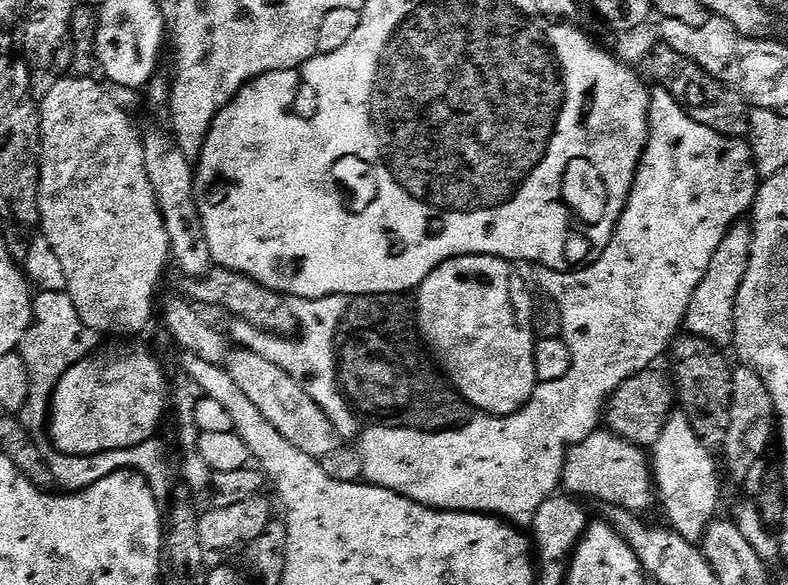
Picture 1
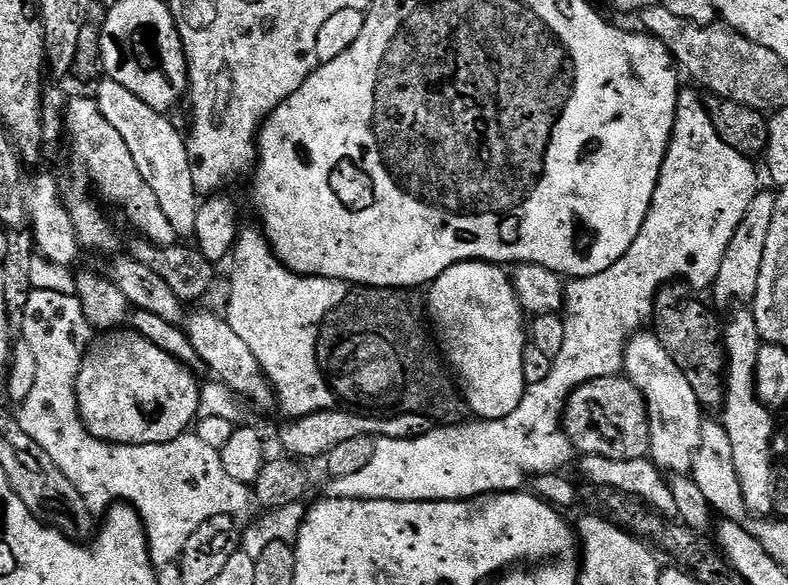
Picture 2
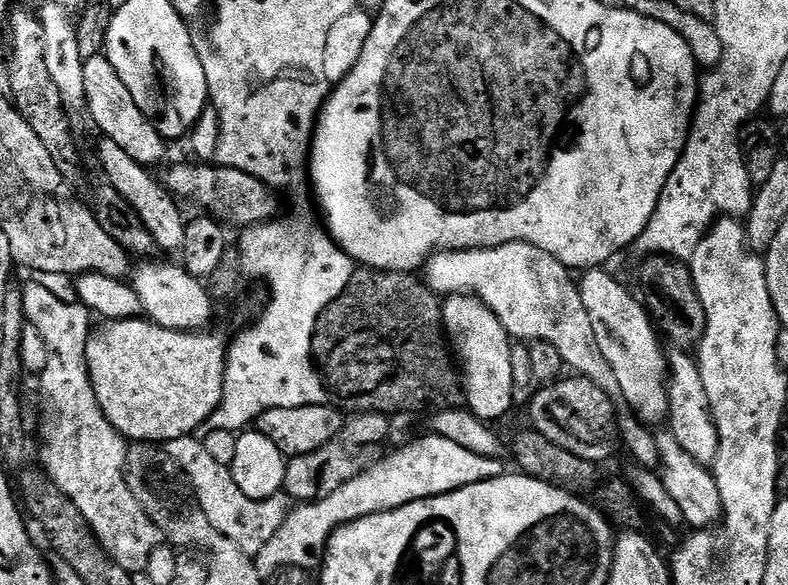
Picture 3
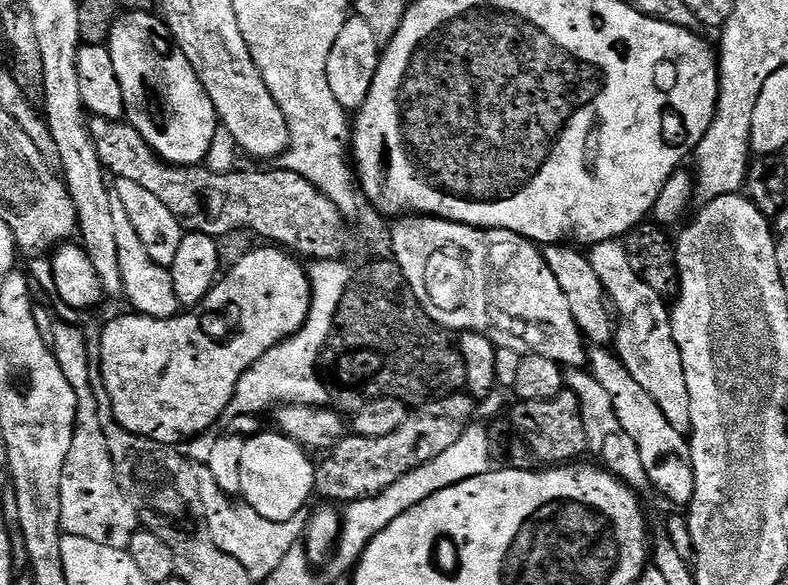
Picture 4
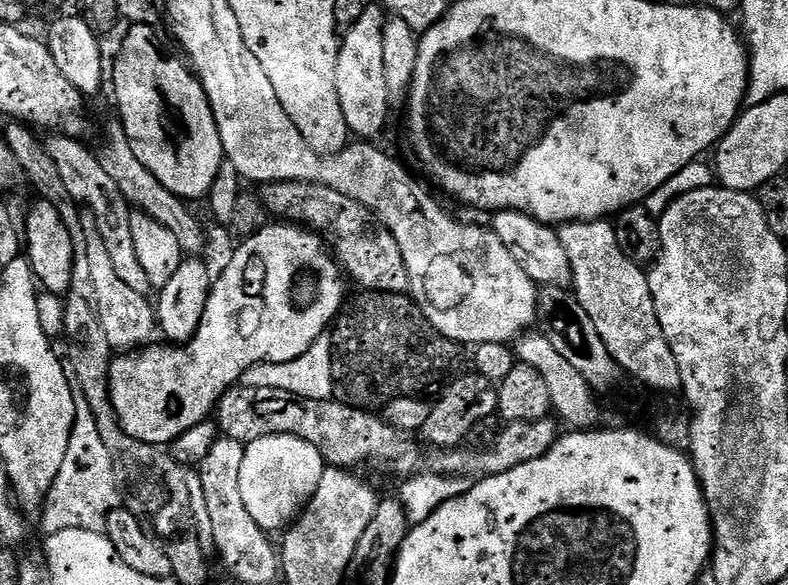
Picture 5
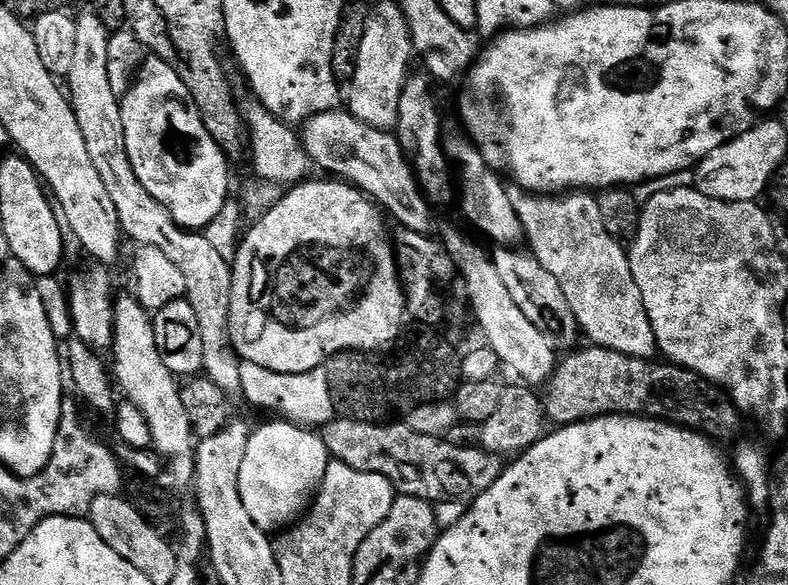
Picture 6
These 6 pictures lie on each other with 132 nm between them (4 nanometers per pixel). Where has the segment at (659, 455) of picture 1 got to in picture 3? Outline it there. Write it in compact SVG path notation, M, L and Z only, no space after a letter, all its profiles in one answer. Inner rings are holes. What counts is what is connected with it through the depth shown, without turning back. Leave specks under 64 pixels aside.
M588 270L583 273L584 277L579 277L578 287L582 306L586 306L586 314L590 314L590 326L594 326L594 338L598 338L598 350L602 350L602 358L610 362L610 370L618 377L618 386L622 386L624 395L623 403L645 425L652 426L661 420L668 419L668 382L666 379L666 352L660 349L658 329L648 309L644 307L639 299L636 300L611 276L608 270Z

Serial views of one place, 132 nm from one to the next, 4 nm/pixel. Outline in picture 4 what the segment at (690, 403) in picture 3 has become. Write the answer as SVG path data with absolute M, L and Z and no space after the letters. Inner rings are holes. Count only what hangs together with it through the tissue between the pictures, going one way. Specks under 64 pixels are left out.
M620 240L591 245L587 253L590 266L594 266L594 274L598 274L605 297L614 309L614 352L626 370L630 370L634 382L658 402L658 410L666 414L666 422L670 422L678 434L688 436L692 431L690 390L686 390L682 354L672 337L672 313L669 305L664 305L665 297L654 291L634 270L628 253L629 249Z

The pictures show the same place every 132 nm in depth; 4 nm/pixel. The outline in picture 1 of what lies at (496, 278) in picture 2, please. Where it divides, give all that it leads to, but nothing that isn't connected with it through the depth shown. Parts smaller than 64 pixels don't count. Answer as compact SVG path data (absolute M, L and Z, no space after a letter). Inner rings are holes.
M456 256L439 264L423 280L415 296L414 319L423 343L430 352L432 347L431 355L438 364L440 359L443 375L473 409L489 416L509 416L528 403L538 383L534 370L538 337L532 331L534 296L509 261L498 256Z

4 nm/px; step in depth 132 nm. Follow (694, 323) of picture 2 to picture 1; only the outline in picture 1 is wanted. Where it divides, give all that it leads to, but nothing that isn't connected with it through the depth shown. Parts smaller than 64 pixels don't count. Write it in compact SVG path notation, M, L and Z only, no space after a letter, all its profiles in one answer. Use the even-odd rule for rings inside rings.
M691 334L677 335L672 341L670 356L676 359L676 376L674 388L678 393L679 403L686 409L690 426L694 426L694 434L710 450L723 449L730 429L731 386L733 365L723 356L721 349L708 340Z

